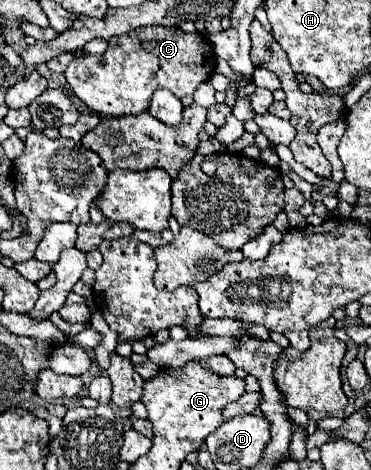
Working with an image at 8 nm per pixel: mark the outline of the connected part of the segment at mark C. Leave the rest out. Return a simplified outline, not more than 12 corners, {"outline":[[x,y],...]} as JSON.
{"outline":[[168,26],[112,36],[66,80],[102,116],[140,114],[154,90],[192,96],[212,44]]}

